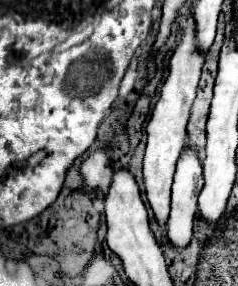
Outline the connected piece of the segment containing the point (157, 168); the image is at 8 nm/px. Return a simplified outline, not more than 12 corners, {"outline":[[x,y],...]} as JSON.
{"outline":[[193,18],[147,124],[145,194],[167,224],[203,56]]}

